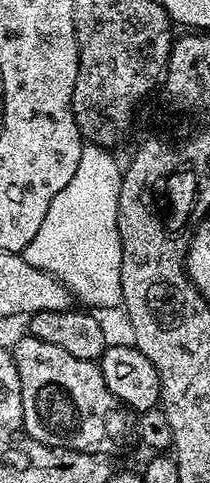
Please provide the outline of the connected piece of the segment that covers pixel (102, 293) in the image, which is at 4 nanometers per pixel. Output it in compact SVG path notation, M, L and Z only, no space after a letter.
M85 143L84 154L80 159L79 170L76 172L70 186L66 190L62 190L58 194L58 198L54 198L54 202L50 206L50 210L46 214L46 222L42 222L42 230L38 230L38 234L34 238L34 242L30 242L23 250L23 258L26 262L30 262L30 266L34 266L38 270L43 272L48 272L50 275L56 277L56 279L61 280L66 287L68 287L69 292L72 293L73 297L77 301L80 300L89 309L92 308L120 308L122 304L122 254L124 253L124 247L120 241L120 185L122 183L122 164L115 160L113 153L107 148L100 148L96 144Z

